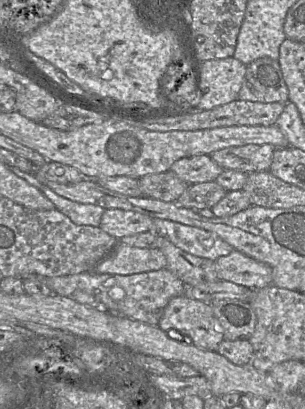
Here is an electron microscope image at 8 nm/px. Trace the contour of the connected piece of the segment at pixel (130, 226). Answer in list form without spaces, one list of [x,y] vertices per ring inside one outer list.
[[[105,209],[99,227],[111,236],[126,236],[156,230],[157,221],[139,212],[123,209]]]

